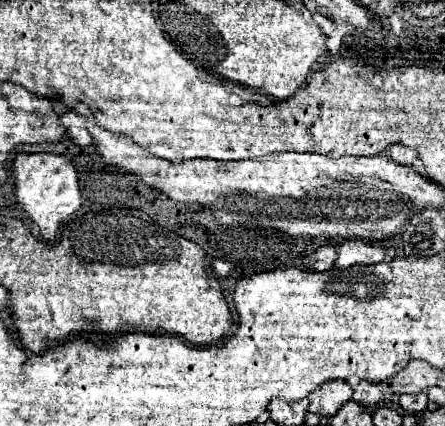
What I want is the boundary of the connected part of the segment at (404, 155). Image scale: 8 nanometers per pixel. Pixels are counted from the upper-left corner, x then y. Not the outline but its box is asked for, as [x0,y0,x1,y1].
[390,144,416,164]

